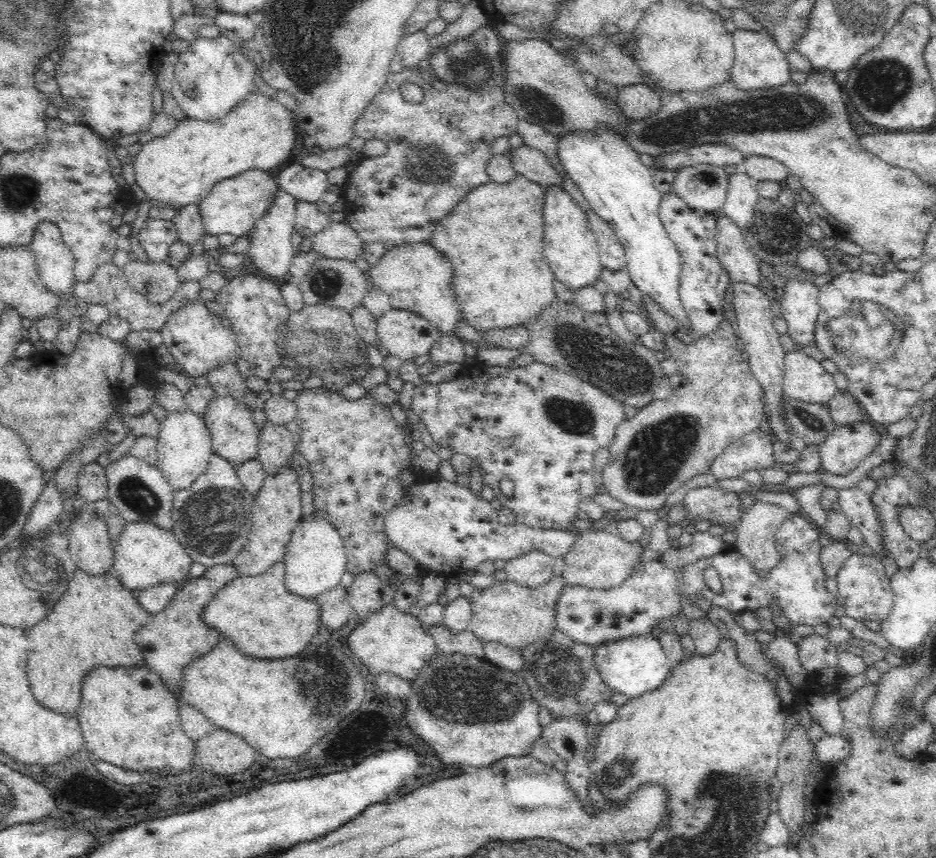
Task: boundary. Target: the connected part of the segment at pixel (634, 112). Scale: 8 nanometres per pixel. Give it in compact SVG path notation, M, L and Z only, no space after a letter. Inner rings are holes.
M643 82L619 87L617 104L629 120L642 120L660 110L660 97Z

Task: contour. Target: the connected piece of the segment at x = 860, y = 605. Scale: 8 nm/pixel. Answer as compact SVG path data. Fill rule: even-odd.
M856 549L845 560L840 568L837 578L839 588L838 599L845 607L846 616L856 620L874 620L884 622L894 604L894 593L891 587L891 580L884 571L881 559L868 550Z

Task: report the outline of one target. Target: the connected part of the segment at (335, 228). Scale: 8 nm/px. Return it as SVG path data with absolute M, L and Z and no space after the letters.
M344 220L331 221L320 232L310 235L311 250L330 259L356 260L363 256L363 244L356 231Z

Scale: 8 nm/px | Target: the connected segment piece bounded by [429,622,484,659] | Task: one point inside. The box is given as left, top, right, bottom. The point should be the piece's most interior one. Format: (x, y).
(465, 642)

